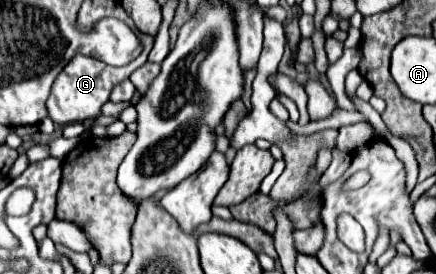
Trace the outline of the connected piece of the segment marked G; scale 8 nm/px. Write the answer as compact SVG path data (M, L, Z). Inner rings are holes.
M142 35L142 47L144 47L142 53L124 67L110 67L110 65L106 65L106 63L102 63L102 61L98 61L94 57L84 57L84 55L74 57L66 65L66 69L62 69L62 73L56 77L56 81L52 85L52 93L50 93L50 97L46 101L48 117L58 125L82 123L84 119L96 119L100 115L100 107L110 97L112 87L126 81L140 65L146 63L152 45L154 45L154 39L150 35Z

